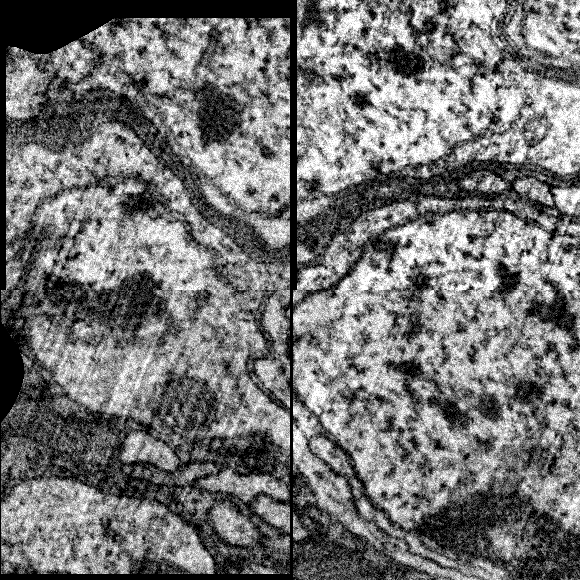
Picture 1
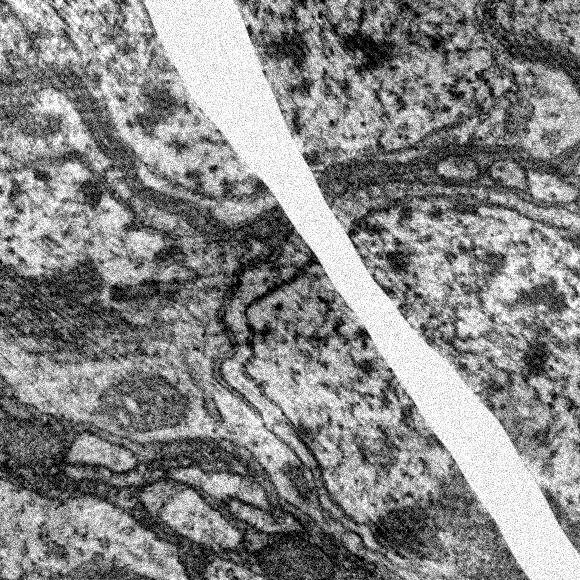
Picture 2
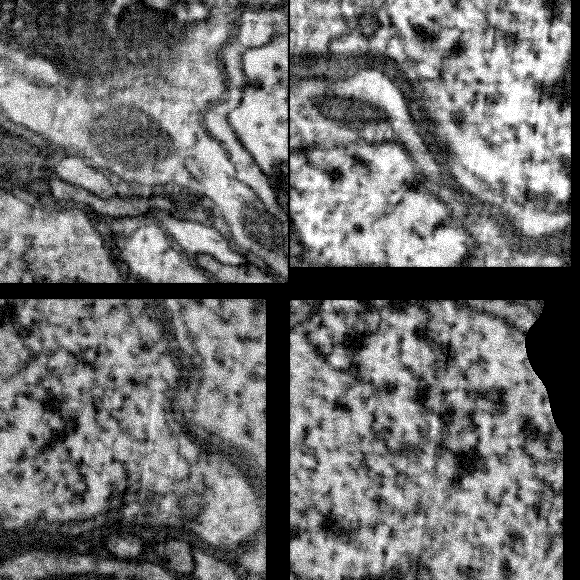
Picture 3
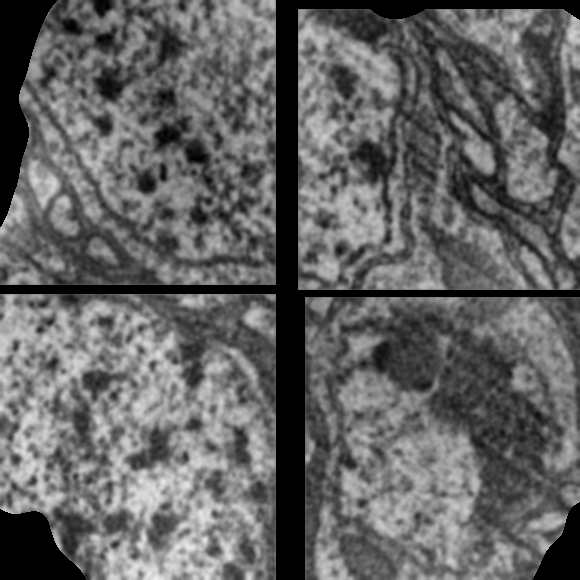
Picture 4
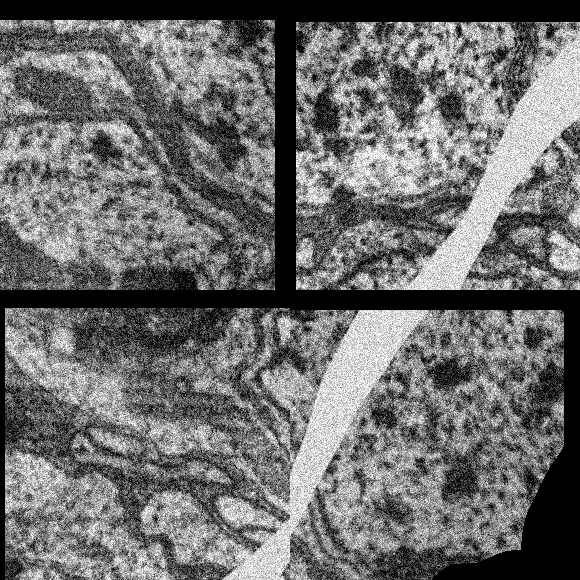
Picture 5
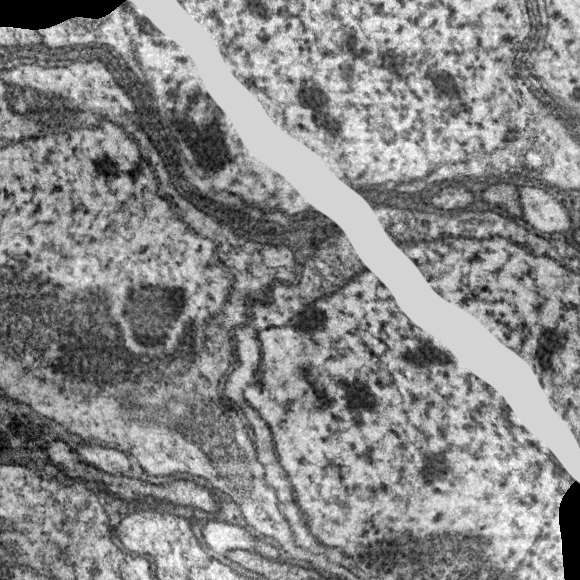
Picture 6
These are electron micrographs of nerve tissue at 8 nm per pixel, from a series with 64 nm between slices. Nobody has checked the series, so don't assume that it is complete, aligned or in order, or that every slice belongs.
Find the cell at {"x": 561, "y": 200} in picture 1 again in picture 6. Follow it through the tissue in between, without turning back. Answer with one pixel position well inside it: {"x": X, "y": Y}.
{"x": 541, "y": 212}

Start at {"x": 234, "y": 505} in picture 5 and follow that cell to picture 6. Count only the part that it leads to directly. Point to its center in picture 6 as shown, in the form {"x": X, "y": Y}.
{"x": 222, "y": 538}

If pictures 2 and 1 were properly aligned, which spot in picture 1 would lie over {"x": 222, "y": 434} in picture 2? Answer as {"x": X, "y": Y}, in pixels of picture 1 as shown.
{"x": 256, "y": 438}

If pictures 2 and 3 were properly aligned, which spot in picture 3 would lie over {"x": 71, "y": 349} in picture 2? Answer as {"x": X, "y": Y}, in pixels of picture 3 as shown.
{"x": 69, "y": 71}

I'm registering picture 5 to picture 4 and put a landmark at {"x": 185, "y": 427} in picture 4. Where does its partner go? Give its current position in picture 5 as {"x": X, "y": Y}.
{"x": 311, "y": 135}

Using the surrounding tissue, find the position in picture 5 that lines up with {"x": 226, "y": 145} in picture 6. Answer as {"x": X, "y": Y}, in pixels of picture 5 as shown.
{"x": 238, "y": 139}

